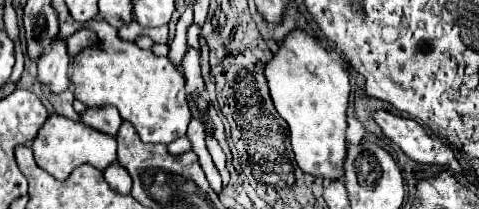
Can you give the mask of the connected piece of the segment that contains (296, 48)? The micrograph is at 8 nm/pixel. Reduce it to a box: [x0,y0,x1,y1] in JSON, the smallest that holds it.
[265,29,349,179]

